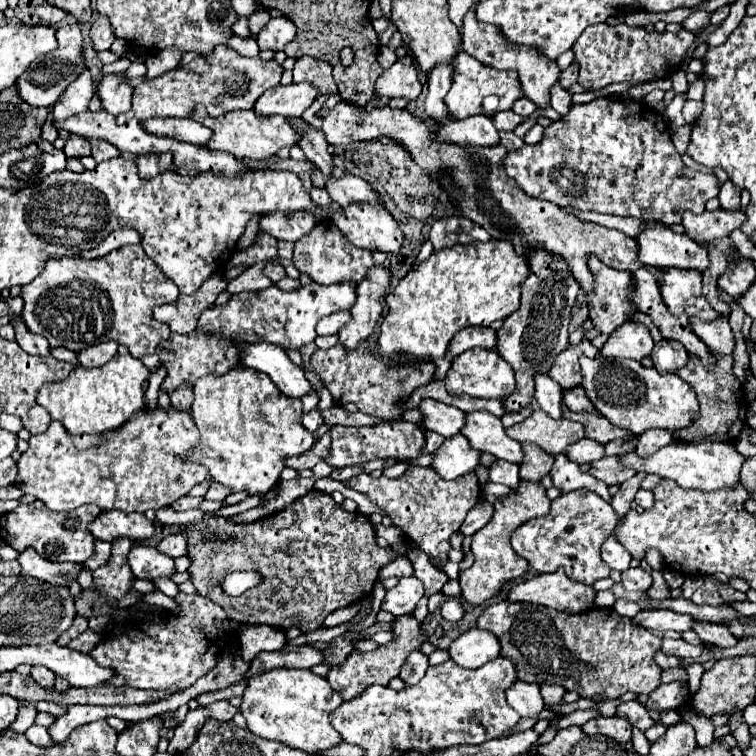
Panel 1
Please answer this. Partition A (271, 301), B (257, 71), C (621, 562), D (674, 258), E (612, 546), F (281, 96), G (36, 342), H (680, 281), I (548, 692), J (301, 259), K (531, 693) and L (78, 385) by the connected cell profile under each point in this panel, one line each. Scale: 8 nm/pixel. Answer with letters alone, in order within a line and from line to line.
A
B
C E
D
F
G
H
I
J
K
L

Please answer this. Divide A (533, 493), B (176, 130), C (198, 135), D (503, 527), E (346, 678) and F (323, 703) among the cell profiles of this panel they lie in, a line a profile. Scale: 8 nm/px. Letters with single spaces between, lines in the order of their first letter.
A D
B C
E
F

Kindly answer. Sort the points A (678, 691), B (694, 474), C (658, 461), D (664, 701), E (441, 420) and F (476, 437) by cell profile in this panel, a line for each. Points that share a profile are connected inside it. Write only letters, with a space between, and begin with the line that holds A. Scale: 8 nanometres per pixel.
A D
B C
E
F

